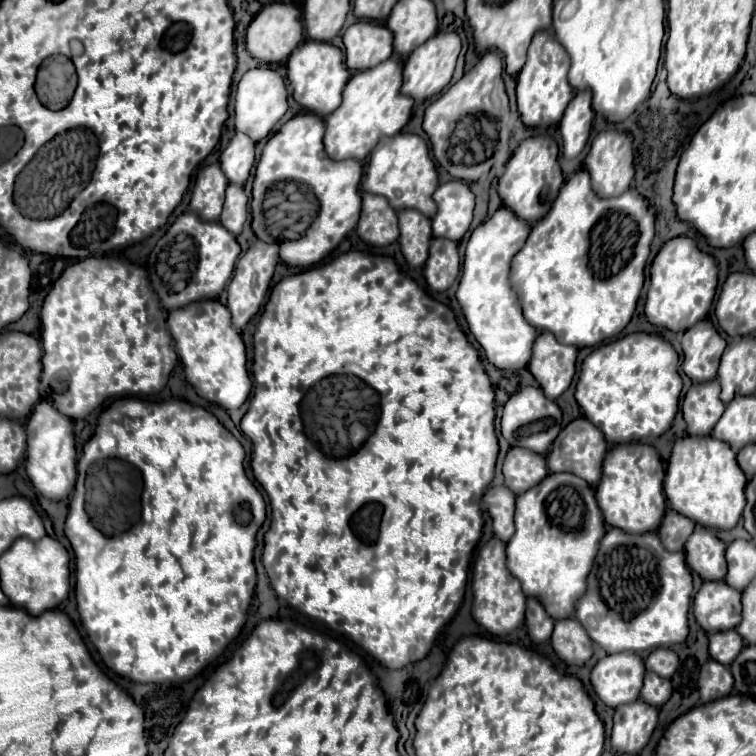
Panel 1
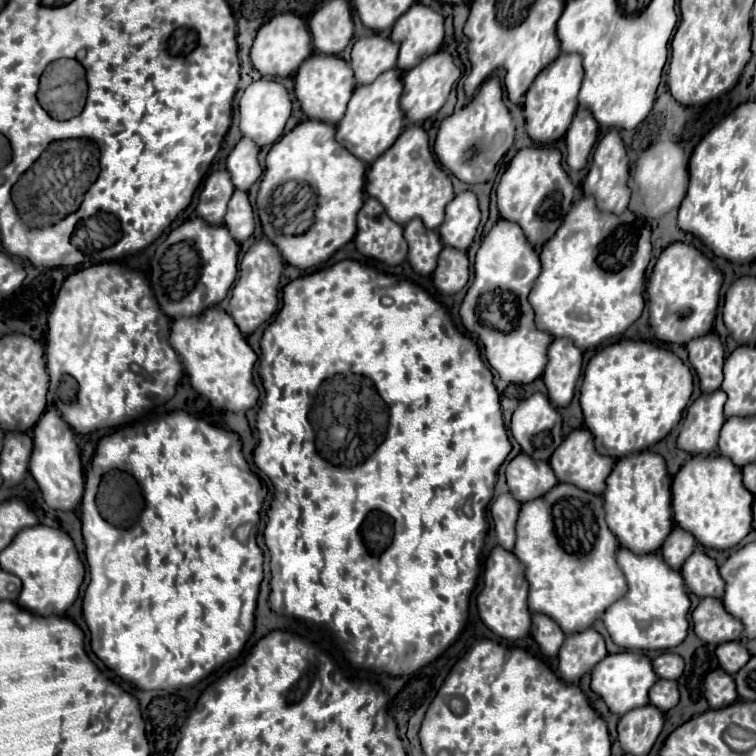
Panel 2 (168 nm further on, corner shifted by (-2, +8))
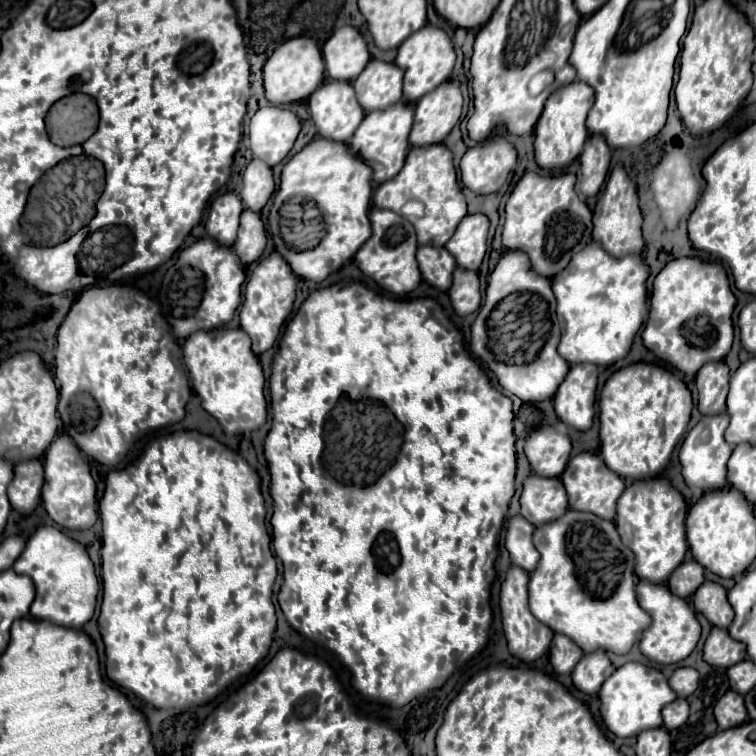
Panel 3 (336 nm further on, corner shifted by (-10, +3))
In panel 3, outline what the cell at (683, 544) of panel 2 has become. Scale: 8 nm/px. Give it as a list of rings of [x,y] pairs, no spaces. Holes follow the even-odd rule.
[[[688,558],[682,562],[682,566],[678,566],[678,570],[674,570],[666,586],[672,594],[678,594],[678,598],[690,598],[694,590],[702,586],[702,582],[704,582],[704,568],[696,564],[692,558]]]

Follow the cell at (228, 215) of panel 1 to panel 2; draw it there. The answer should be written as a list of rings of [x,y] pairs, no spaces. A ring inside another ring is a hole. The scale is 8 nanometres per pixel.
[[[240,189],[234,191],[232,199],[228,201],[228,211],[226,211],[226,219],[224,225],[230,229],[232,237],[242,243],[244,239],[248,239],[254,231],[254,213],[248,201],[248,193],[242,193]]]

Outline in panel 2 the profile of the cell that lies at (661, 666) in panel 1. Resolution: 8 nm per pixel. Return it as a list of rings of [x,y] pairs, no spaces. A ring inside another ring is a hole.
[[[666,651],[666,653],[660,653],[658,657],[654,657],[652,665],[654,665],[656,675],[662,679],[678,679],[684,671],[682,657],[672,651]]]

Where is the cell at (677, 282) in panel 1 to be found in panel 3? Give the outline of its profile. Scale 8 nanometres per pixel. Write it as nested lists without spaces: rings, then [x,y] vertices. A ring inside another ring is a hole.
[[[698,258],[672,260],[654,278],[650,316],[642,332],[642,342],[656,358],[694,378],[704,364],[720,362],[730,352],[734,342],[734,306],[736,296],[722,266]]]

